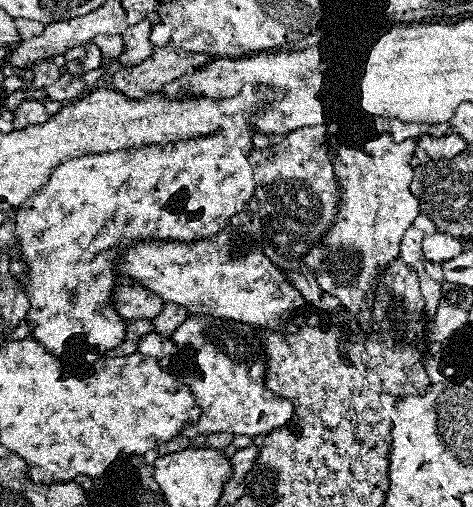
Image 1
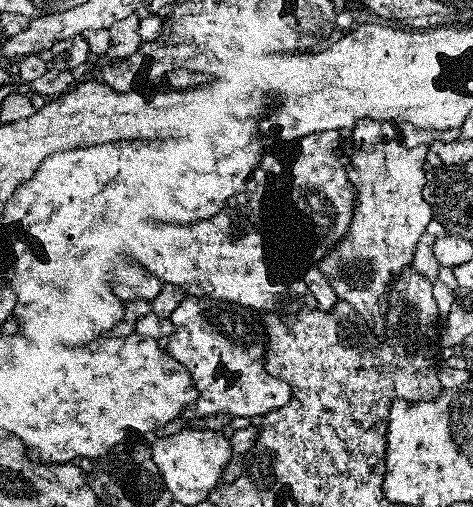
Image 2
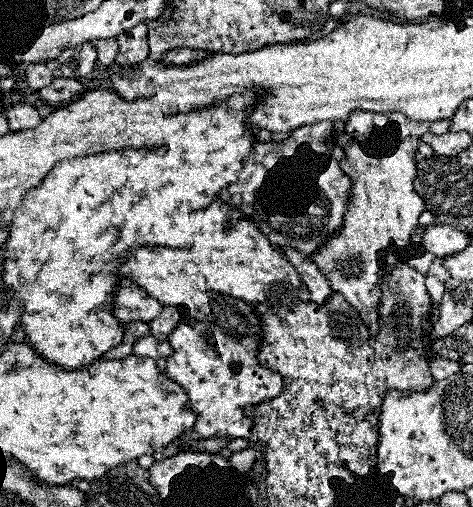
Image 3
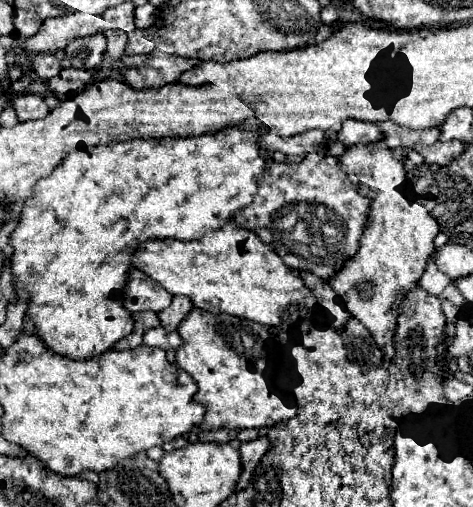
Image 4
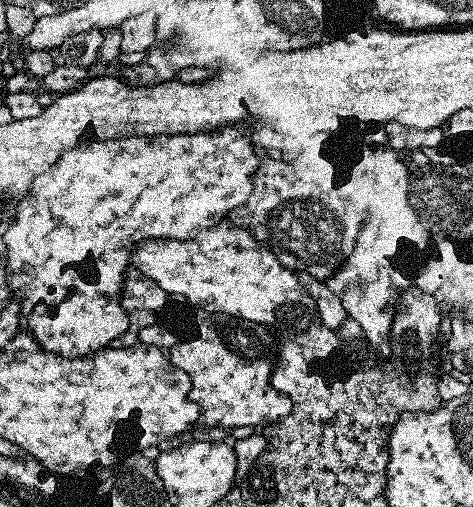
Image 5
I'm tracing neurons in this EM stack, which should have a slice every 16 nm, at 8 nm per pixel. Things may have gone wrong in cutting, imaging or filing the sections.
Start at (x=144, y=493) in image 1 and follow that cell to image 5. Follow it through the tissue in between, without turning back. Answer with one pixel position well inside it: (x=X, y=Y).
(x=130, y=488)

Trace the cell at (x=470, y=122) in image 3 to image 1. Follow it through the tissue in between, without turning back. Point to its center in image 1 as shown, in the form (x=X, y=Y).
(x=469, y=122)

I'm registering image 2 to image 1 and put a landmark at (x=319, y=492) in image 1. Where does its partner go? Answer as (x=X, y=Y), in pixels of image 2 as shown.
(x=316, y=473)

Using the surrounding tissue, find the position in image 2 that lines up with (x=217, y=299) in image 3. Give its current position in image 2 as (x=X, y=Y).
(x=225, y=308)

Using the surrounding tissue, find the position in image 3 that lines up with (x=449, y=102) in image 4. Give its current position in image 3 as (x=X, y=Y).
(x=458, y=93)

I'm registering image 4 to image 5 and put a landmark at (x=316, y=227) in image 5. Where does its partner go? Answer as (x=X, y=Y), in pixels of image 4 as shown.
(x=321, y=229)

